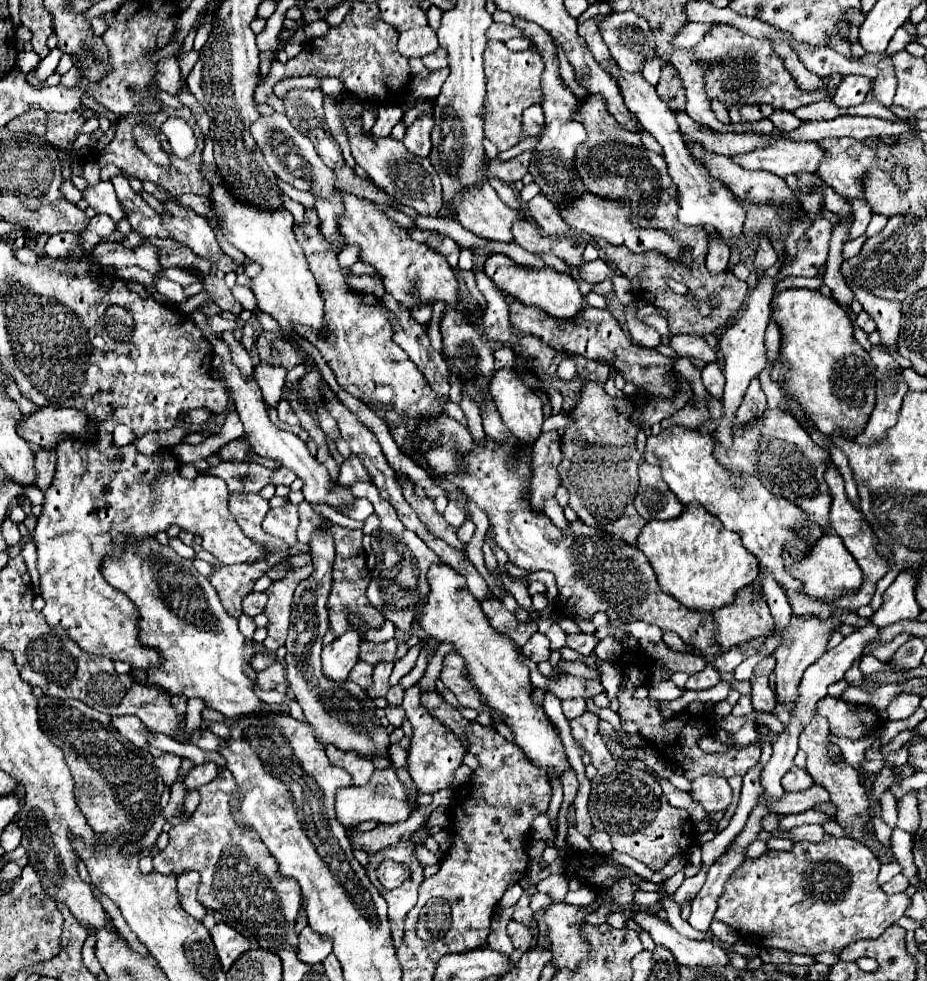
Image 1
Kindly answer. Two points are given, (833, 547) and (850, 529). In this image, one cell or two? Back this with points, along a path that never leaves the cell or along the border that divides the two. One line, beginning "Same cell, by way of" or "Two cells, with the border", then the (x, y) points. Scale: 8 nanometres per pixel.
Two cells, with the border (862, 575), (858, 562), (846, 549), (842, 538), (832, 533)

